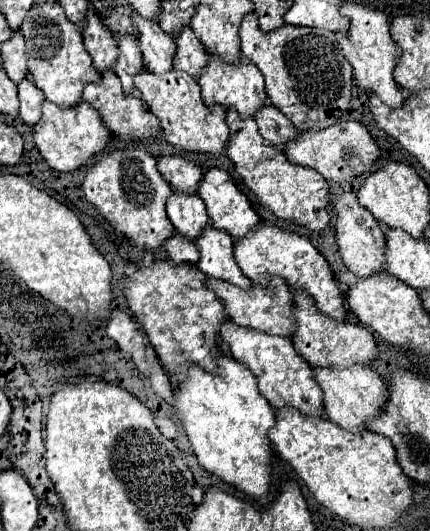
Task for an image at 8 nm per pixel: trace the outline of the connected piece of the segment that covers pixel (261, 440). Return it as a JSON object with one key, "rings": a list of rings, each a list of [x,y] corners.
{"rings":[[[218,356],[218,370],[216,374],[208,374],[196,364],[188,368],[188,380],[178,386],[174,392],[174,410],[180,416],[184,430],[192,442],[194,454],[204,470],[218,476],[220,480],[232,484],[236,490],[244,492],[246,496],[258,500],[262,506],[268,502],[268,492],[272,486],[272,442],[268,440],[268,430],[276,424],[276,416],[272,406],[260,396],[254,374],[234,358]]]}

